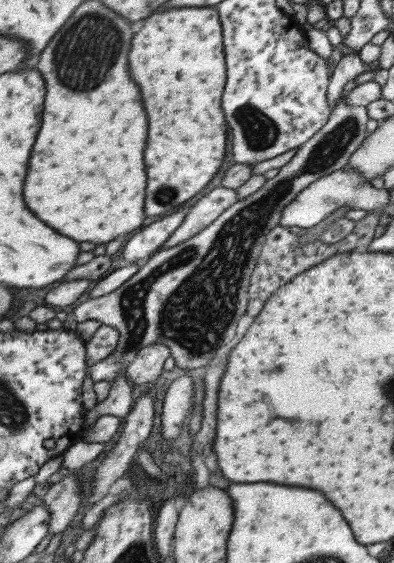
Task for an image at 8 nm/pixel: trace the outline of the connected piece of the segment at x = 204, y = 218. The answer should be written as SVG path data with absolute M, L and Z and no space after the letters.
M223 186L216 187L205 196L201 196L200 200L187 211L182 225L168 237L167 241L164 241L164 244L157 248L157 252L165 248L172 248L173 245L196 236L196 233L202 232L219 217L219 214L230 208L236 201L237 192L233 188Z

